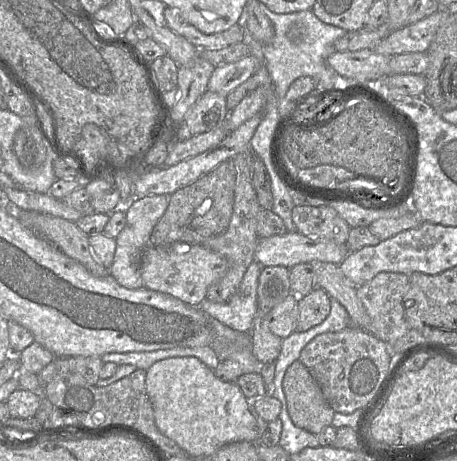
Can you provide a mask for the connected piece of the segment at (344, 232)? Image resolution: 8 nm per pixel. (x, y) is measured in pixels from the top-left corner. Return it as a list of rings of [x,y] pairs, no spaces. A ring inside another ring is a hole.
[[[295,206],[291,216],[296,232],[309,238],[329,240],[338,245],[346,244],[351,228],[333,208]]]

